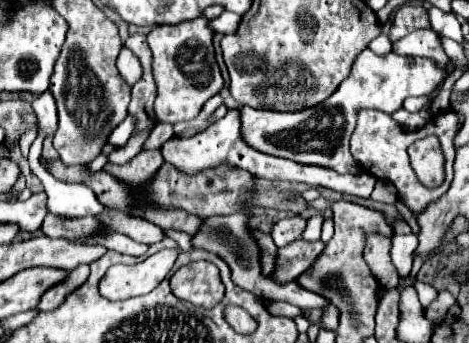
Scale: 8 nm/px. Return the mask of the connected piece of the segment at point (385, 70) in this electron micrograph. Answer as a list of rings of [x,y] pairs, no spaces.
[[[364,49],[354,65],[348,79],[340,83],[336,93],[328,97],[328,101],[302,111],[262,111],[252,107],[240,107],[240,121],[242,121],[242,137],[244,141],[268,155],[292,159],[304,165],[320,165],[334,169],[336,173],[360,173],[362,169],[350,155],[350,135],[356,127],[356,117],[360,109],[378,109],[384,113],[394,113],[402,107],[406,97],[422,97],[434,91],[452,69],[438,69],[434,61],[420,59],[420,57],[402,57],[394,51],[380,57],[370,49]]]

